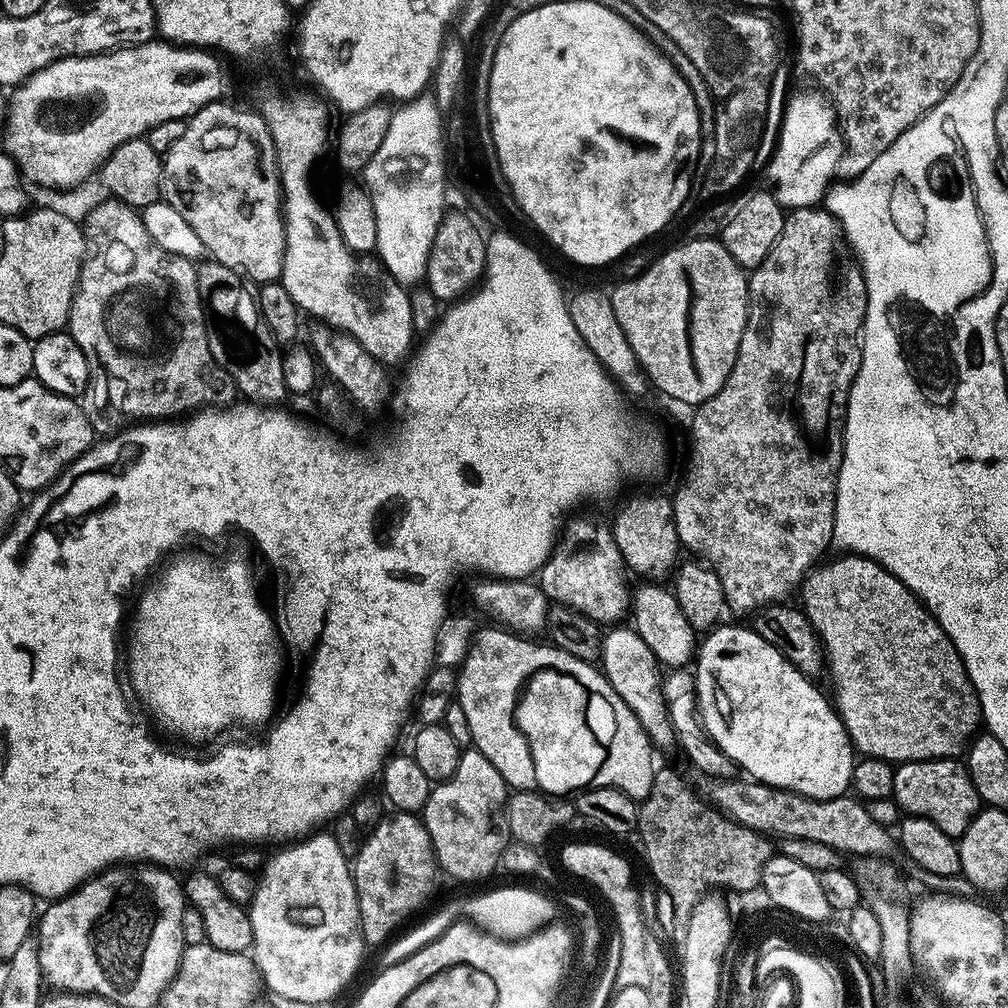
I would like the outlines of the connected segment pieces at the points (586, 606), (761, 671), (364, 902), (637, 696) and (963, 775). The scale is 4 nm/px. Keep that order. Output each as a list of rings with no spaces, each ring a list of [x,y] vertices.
[[[592,520],[570,524],[557,539],[548,561],[540,567],[539,586],[553,605],[564,605],[600,626],[615,625],[629,615],[630,588],[628,592],[624,559],[614,542],[612,529]]]
[[[728,623],[711,629],[699,641],[694,656],[696,703],[708,737],[732,759],[741,773],[759,783],[785,788],[799,796],[809,796],[811,800],[829,800],[845,795],[852,788],[854,749],[829,697],[827,700],[809,677],[802,675],[751,627],[739,628]]]
[[[393,811],[391,815],[385,815],[380,824],[363,837],[360,852],[351,865],[360,907],[360,929],[368,946],[383,945],[411,912],[418,911],[438,877],[436,855],[423,819],[411,812]]]
[[[624,626],[613,627],[611,630],[605,631],[608,633],[603,633],[602,636],[604,677],[610,682],[610,686],[618,694],[618,698],[622,698],[622,702],[626,702],[626,706],[630,706],[634,718],[638,718],[638,722],[642,722],[642,730],[646,730],[653,745],[657,749],[673,747],[676,744],[676,731],[670,722],[668,704],[664,700],[661,665],[650,650],[650,646],[646,646],[646,642],[642,642],[635,627],[620,627]]]
[[[959,759],[910,760],[896,768],[891,799],[908,816],[921,816],[950,837],[959,838],[981,811],[982,801],[967,767]]]

